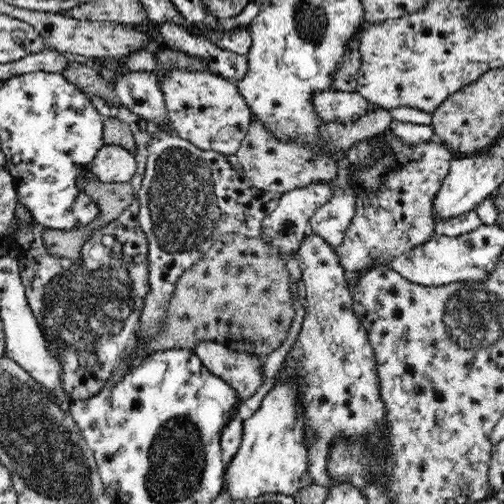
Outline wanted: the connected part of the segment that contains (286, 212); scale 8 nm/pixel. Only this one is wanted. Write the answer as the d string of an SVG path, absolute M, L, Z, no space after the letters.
M320 181L307 184L300 188L285 192L278 202L276 210L262 222L262 236L266 243L280 247L282 257L288 256L292 250L298 250L300 241L309 228L310 218L323 204L326 204L334 194L335 185L332 181Z

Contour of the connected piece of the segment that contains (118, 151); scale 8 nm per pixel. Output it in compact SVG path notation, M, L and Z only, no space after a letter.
M107 144L92 159L88 171L102 182L130 182L136 176L137 162L132 151L118 144Z

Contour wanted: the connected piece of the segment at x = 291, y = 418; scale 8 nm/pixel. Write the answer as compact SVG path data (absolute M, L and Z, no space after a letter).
M285 378L275 381L272 390L262 395L262 406L244 421L239 449L225 467L222 480L228 501L242 502L266 493L294 496L300 488L312 484L307 473L303 424L297 408L295 386L291 386Z

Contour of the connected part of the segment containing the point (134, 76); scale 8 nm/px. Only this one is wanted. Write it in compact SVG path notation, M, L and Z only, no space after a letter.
M138 72L119 77L114 88L119 102L132 112L156 124L166 134L176 132L168 118L168 109L155 72Z

